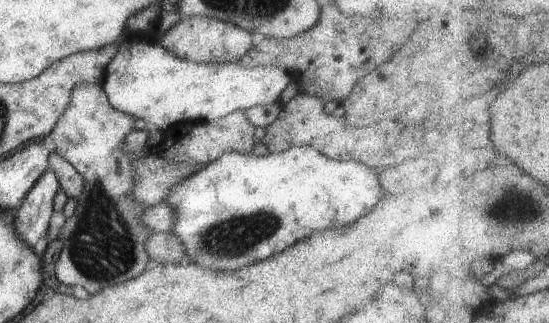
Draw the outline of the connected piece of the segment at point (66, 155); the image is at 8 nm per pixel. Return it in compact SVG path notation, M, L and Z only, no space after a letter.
M99 83L87 84L87 86L77 84L71 90L71 100L65 112L59 116L48 135L55 145L54 151L83 179L83 188L76 200L77 206L73 214L65 218L59 231L58 236L63 246L55 262L55 276L64 285L83 287L89 295L95 294L99 288L114 286L138 276L150 264L149 256L145 252L145 242L153 234L153 230L147 230L141 224L143 207L129 196L129 190L133 188L133 174L136 174L131 168L131 162L133 160L137 162L137 158L141 158L144 154L141 151L127 152L123 146L125 136L134 130L134 121L133 116L118 112L111 107Z

